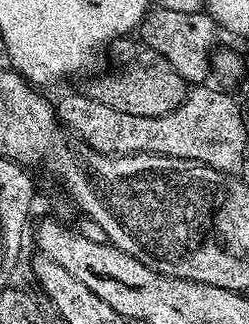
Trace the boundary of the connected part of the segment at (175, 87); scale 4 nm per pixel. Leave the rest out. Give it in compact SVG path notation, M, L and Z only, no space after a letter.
M134 37L115 39L108 48L108 55L114 58L116 66L122 67L122 72L112 76L111 79L102 79L99 83L90 83L84 87L85 94L90 98L100 101L112 109L120 109L120 113L132 113L136 117L164 117L186 100L188 94L186 79L180 77L180 73L176 73L176 69L172 69L172 65L168 65L168 61L164 61L164 57L160 57L160 53L156 53L156 49L148 49L146 43Z

